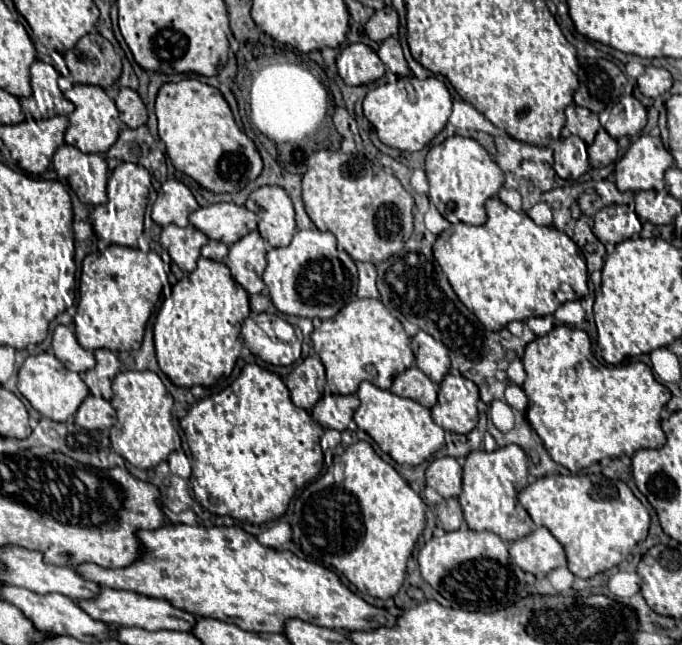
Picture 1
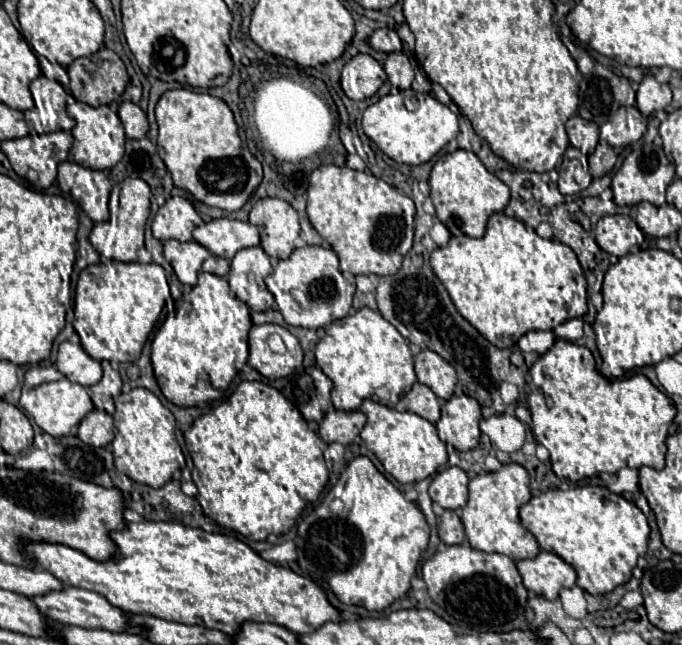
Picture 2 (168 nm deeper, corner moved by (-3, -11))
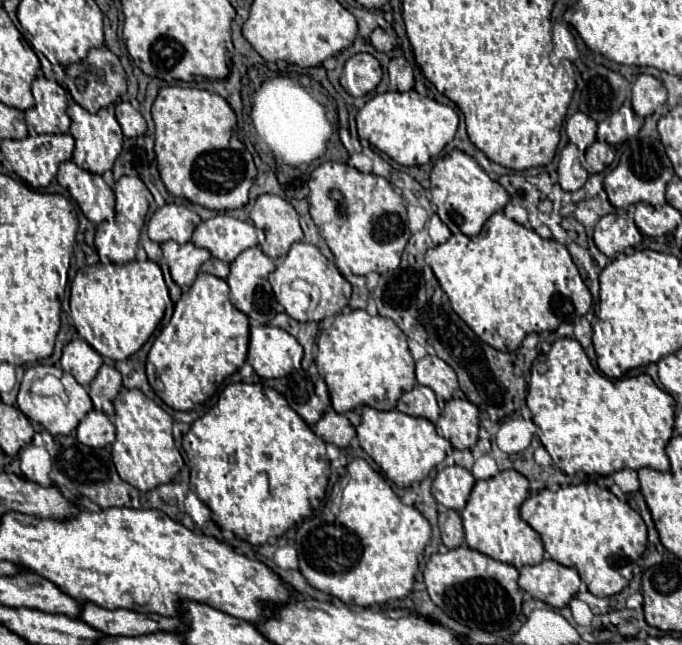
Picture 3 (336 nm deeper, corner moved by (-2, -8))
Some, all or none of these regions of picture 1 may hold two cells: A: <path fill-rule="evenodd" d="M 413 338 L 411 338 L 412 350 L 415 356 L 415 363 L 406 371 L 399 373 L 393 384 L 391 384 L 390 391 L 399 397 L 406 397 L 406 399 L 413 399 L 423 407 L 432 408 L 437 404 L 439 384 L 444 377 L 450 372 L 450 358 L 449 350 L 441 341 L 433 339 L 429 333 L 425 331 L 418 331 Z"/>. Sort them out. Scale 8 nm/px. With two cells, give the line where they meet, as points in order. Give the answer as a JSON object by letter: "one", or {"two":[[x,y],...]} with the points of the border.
{"A":{"two":[[413,364],[426,374],[438,385]]}}

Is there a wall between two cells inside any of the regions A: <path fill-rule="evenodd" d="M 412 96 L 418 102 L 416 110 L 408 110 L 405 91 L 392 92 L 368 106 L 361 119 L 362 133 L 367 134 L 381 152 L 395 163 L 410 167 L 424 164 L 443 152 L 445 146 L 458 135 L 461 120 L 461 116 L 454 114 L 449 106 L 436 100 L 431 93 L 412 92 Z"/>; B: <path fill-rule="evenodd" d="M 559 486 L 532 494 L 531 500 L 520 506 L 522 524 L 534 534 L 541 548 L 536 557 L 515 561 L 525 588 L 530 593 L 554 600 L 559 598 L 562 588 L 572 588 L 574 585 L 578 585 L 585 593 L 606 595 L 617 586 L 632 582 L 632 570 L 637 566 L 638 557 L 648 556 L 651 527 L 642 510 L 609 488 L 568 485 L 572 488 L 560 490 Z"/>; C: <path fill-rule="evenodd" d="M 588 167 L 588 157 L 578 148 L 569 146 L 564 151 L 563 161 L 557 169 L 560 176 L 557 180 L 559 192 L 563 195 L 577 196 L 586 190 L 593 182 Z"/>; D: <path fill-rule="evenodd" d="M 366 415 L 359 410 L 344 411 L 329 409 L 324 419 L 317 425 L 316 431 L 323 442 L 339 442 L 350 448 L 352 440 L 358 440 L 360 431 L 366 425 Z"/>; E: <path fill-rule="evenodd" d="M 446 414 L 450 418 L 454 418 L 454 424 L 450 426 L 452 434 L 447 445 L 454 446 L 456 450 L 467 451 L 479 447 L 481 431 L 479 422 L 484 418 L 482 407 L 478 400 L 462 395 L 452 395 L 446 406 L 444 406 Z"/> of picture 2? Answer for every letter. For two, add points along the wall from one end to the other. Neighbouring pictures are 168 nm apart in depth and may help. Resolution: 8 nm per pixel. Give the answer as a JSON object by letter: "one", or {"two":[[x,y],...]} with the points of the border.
{"A":"one","B":{"two":[[541,550],[547,549],[557,553],[574,570],[576,584]]},"C":"one","D":"one","E":"one"}

